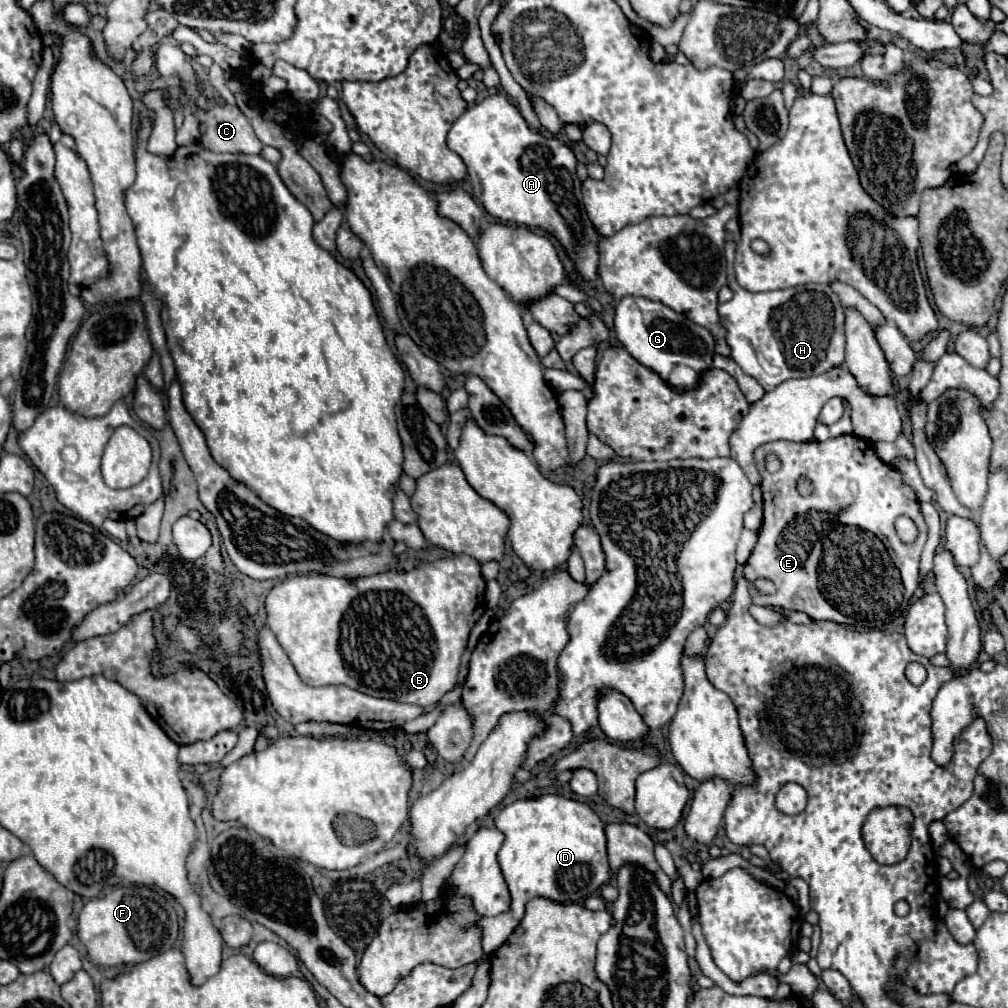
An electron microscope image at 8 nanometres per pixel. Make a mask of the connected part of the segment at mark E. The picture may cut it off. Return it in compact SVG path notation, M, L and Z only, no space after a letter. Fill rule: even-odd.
M840 435L824 443L772 441L756 447L754 459L762 475L764 523L758 543L744 565L744 577L770 579L776 585L776 593L762 595L760 591L752 591L752 603L764 607L776 605L788 611L804 611L814 621L836 621L842 625L854 625L856 629L880 629L880 623L890 623L900 617L918 587L918 563L928 537L928 527L920 513L918 497L914 489L904 483L902 473L896 467L886 465L876 455L872 441L856 435ZM768 451L776 453L782 461L782 469L778 473L768 473L764 469L764 455ZM800 477L808 477L812 481L810 495L798 493ZM822 507L826 507L826 511L828 507L834 507L836 511L832 513L836 513L836 521L822 523ZM900 515L920 521L920 537L914 545L904 545L894 531L894 521ZM836 525L854 525L874 533L890 557L890 567L884 559L886 569L874 569L870 577L868 571L862 571L862 577L842 577L836 579L834 585L822 585L818 577L822 543Z

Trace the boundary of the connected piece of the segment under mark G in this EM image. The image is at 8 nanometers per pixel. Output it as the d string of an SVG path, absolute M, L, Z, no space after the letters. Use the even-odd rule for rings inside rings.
M644 297L620 299L614 317L614 331L624 349L632 357L636 357L636 361L640 361L644 367L652 369L664 379L668 379L670 371L678 363L688 363L698 373L704 373L712 365L712 355L714 355L712 335L704 327L684 317L682 313L676 313L658 301L650 301Z

